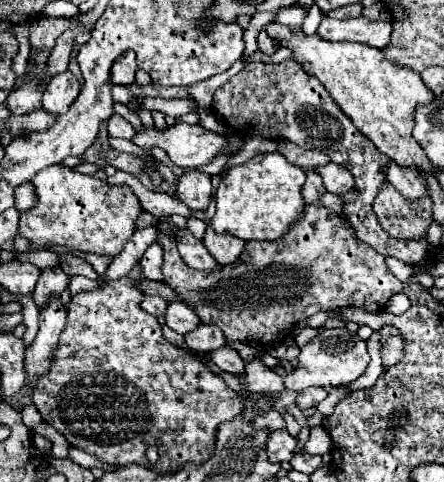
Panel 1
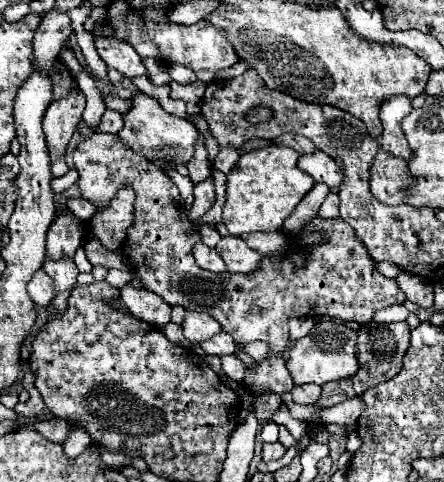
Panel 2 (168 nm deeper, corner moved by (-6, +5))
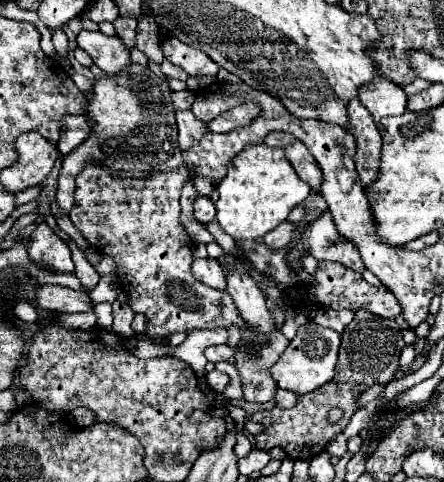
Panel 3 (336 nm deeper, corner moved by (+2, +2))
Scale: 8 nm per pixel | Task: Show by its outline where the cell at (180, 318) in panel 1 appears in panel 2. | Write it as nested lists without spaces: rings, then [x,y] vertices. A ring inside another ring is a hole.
[[[186,310],[184,314],[184,322],[182,322],[182,330],[184,336],[190,342],[204,342],[208,340],[208,336],[214,336],[216,332],[220,332],[220,324],[216,324],[216,320],[212,320],[212,316],[208,316],[206,312],[192,312]]]

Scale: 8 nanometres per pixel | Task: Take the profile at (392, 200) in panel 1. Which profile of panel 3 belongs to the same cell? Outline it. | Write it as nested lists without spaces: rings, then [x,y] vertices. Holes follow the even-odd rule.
[[[356,97],[348,101],[348,117],[348,131],[356,139],[356,171],[362,185],[368,185],[372,179],[376,179],[376,171],[380,167],[380,131],[372,115],[360,105]]]

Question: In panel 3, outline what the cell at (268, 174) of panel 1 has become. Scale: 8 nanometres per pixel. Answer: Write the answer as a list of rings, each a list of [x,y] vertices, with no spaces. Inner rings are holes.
[[[260,143],[244,147],[244,151],[228,163],[228,173],[224,181],[220,181],[218,193],[216,217],[222,231],[234,239],[260,239],[286,221],[288,213],[308,197],[310,187],[296,175],[282,149]]]

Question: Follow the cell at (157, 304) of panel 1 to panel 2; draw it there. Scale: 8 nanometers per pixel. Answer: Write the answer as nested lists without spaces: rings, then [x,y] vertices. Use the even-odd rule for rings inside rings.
[[[130,282],[120,288],[120,298],[126,304],[126,308],[140,316],[140,320],[148,320],[148,324],[164,326],[170,322],[170,306],[164,302],[156,292],[146,288],[134,288]]]

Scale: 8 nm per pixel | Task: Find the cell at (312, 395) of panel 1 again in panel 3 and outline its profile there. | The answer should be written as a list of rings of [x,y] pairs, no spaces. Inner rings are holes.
[[[278,389],[276,391],[276,397],[274,397],[274,401],[276,401],[276,407],[280,407],[280,409],[290,409],[290,407],[294,407],[296,405],[296,395],[292,395],[290,391],[282,391],[282,389]]]

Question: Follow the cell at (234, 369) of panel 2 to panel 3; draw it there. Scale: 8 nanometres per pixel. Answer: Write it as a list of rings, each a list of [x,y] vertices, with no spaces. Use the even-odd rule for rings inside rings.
[[[214,369],[212,373],[206,375],[206,383],[208,383],[208,387],[210,387],[212,391],[222,393],[224,387],[228,385],[228,375],[226,375],[226,373],[220,373],[218,369]]]

